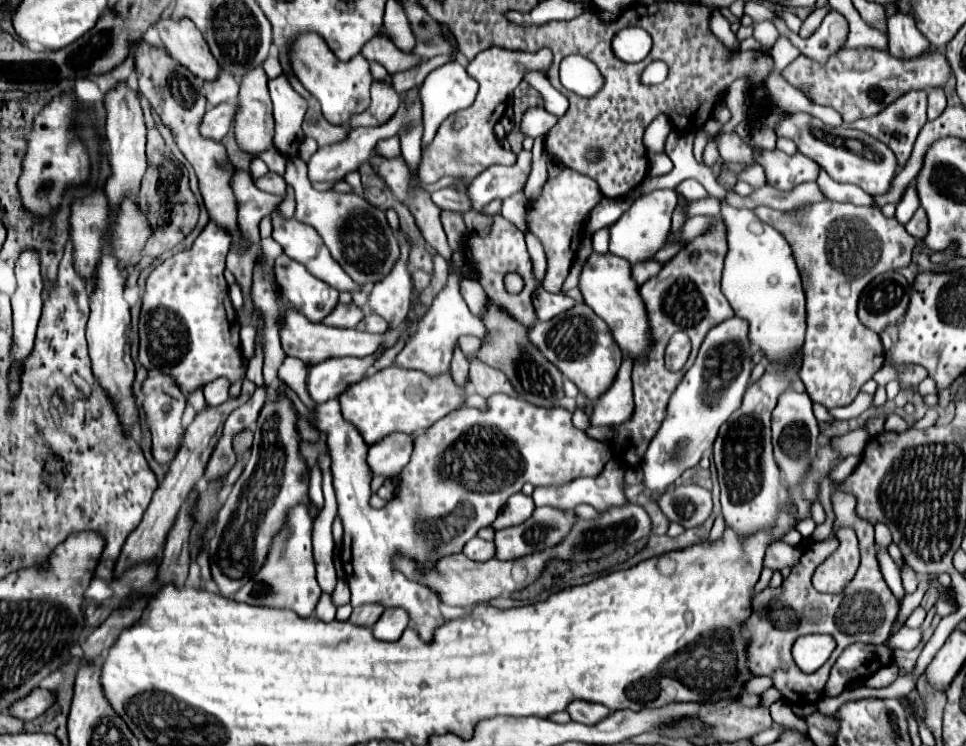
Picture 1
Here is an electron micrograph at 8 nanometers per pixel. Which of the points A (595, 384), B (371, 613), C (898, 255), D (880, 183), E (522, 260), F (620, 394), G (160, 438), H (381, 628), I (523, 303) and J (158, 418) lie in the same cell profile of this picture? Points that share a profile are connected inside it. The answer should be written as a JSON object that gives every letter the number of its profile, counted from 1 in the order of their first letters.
{"A":1,"B":2,"C":3,"D":4,"E":5,"F":6,"G":7,"H":8,"I":5,"J":7}

